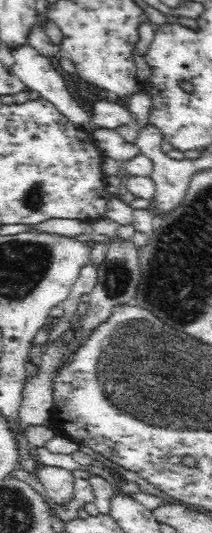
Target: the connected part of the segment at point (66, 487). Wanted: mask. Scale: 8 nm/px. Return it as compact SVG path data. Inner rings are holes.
M55 466L35 468L34 474L43 483L45 495L58 505L65 505L73 499L75 475L69 469Z

